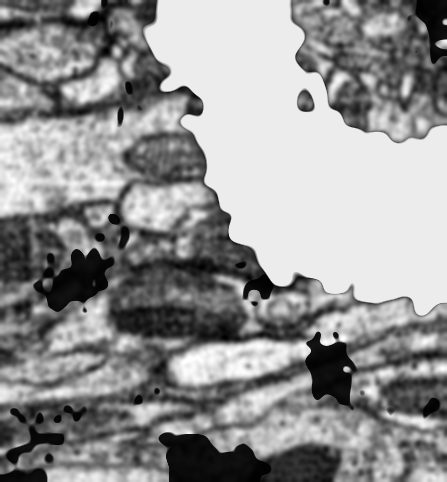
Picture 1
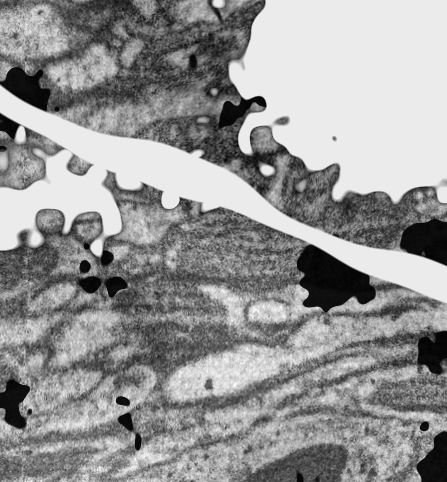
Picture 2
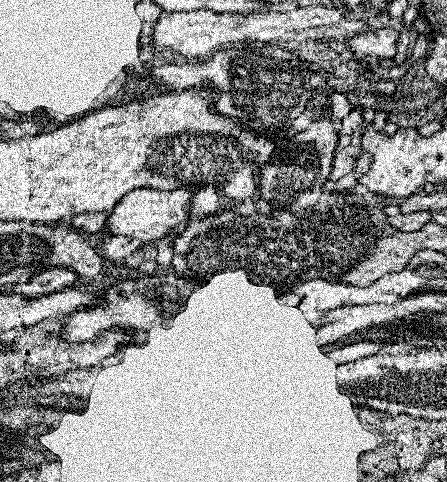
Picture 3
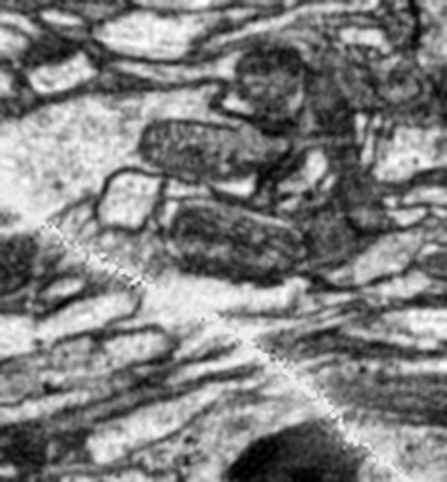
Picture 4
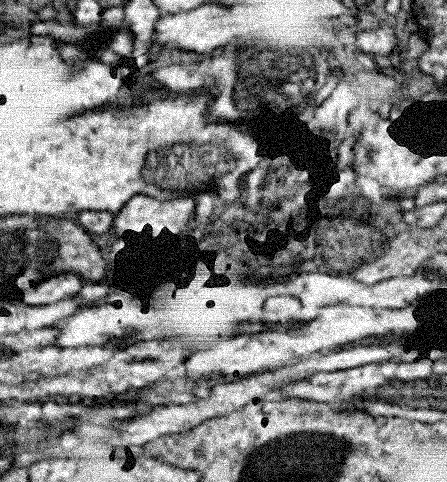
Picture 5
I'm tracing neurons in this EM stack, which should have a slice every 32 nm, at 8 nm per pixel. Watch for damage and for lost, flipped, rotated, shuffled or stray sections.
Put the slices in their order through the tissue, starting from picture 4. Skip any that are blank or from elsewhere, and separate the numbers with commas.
4, 3, 5, 2, 1

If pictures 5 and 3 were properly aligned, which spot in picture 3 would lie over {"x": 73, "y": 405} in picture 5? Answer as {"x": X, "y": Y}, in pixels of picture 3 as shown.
{"x": 75, "y": 407}

